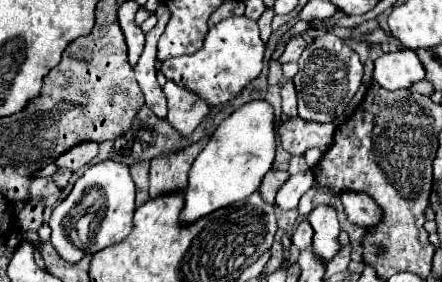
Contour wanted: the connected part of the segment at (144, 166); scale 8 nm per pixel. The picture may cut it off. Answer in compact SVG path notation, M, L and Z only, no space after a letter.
M139 161L131 165L131 175L137 185L137 205L141 207L149 197L147 197L147 177L149 177L149 161Z

